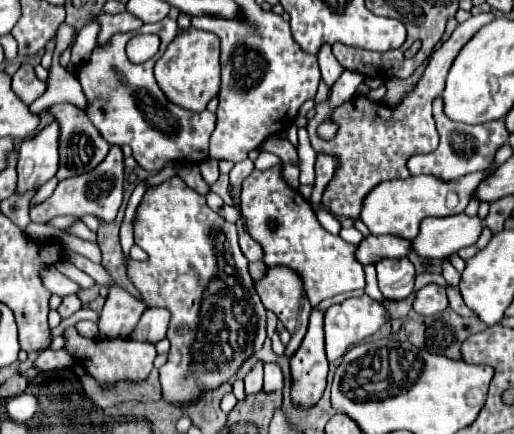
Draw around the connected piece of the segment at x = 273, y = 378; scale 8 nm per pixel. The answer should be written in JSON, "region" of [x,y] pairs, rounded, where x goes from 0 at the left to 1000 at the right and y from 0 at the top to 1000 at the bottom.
{"region":[[[539,834],[516,839],[516,889],[512,899],[551,899],[551,857]]]}

